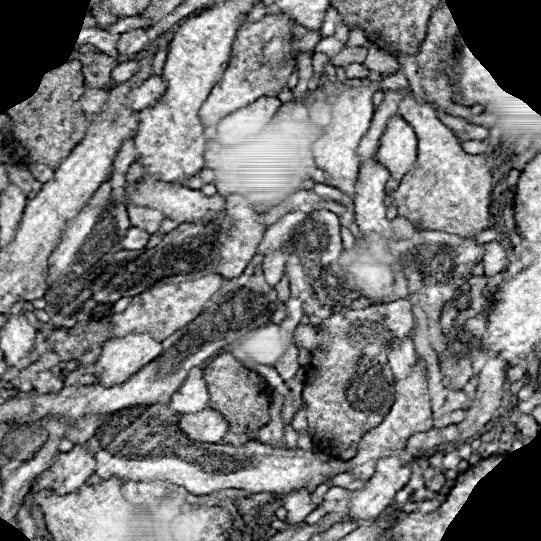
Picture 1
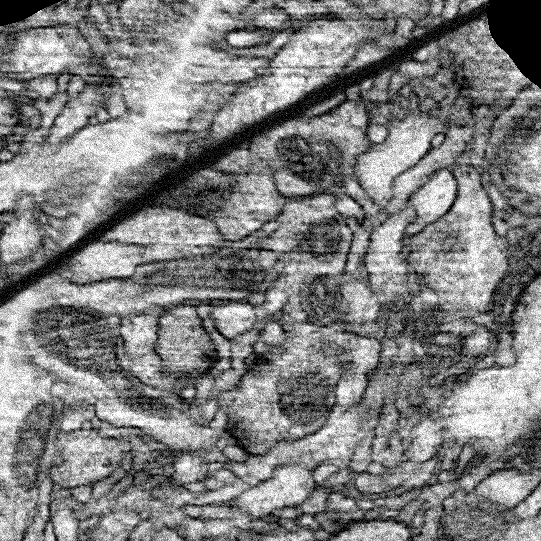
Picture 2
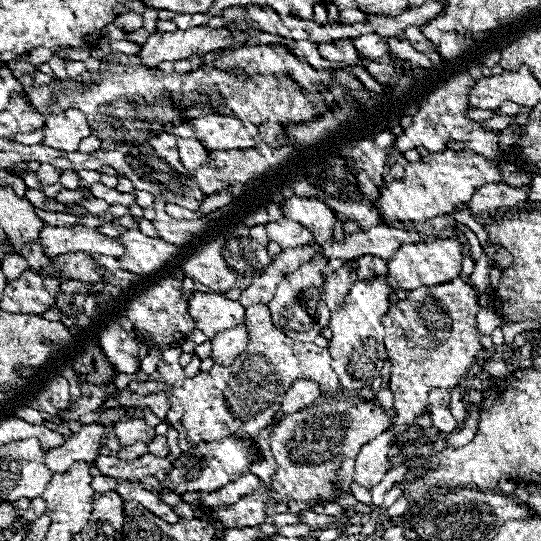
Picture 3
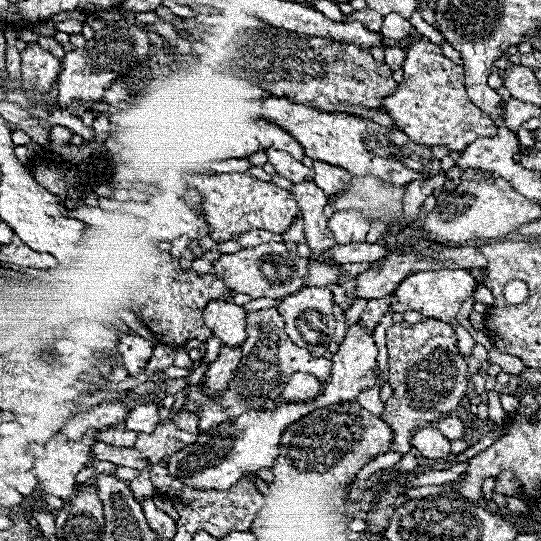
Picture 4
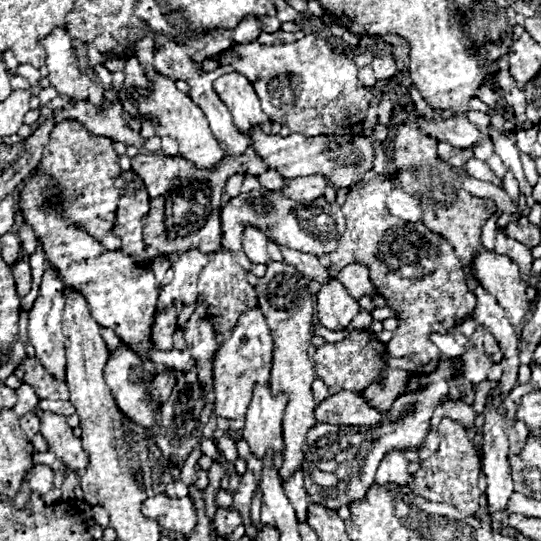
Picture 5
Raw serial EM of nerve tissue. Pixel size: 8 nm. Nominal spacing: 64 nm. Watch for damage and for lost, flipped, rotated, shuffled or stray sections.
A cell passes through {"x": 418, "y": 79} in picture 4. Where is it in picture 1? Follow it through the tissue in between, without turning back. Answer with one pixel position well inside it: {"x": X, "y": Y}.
{"x": 247, "y": 80}

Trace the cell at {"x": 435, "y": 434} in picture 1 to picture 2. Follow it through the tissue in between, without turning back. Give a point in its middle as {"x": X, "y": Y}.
{"x": 371, "y": 484}

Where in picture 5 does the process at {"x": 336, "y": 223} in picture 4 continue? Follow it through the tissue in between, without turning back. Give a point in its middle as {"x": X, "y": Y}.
{"x": 316, "y": 226}

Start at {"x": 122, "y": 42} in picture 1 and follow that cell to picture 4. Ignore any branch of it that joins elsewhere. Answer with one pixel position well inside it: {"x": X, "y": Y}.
{"x": 396, "y": 27}

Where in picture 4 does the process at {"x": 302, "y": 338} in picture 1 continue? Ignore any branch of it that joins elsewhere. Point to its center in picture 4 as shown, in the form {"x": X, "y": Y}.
{"x": 221, "y": 371}

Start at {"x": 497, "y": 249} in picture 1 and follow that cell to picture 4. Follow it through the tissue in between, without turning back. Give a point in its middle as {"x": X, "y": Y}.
{"x": 431, "y": 443}

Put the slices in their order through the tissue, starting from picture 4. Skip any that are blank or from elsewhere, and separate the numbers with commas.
4, 3, 5, 2, 1

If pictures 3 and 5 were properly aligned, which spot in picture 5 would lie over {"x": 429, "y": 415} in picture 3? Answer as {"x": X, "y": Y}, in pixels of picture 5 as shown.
{"x": 385, "y": 78}

